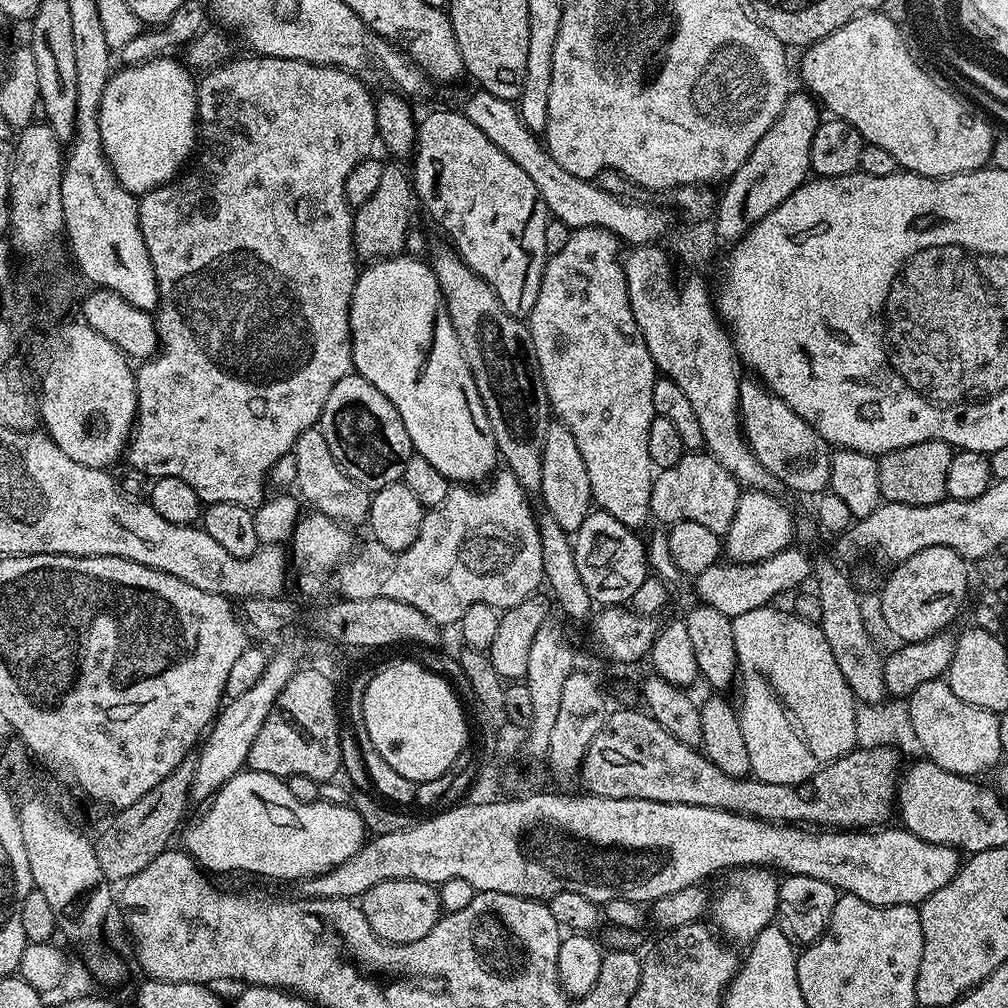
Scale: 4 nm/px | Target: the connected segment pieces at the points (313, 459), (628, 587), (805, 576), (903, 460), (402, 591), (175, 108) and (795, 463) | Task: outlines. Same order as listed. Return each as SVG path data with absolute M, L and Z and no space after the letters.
M319 427L302 433L290 455L294 458L294 466L298 470L295 491L303 503L305 500L309 504L307 506L309 509L326 514L331 520L336 520L345 526L363 525L367 521L368 511L372 505L369 489L354 482L354 478L350 478L342 470L342 466L338 466L334 454L330 454L326 442L320 435Z
M593 510L588 513L580 529L574 534L574 547L576 549L576 565L582 586L586 586L586 594L600 606L624 606L631 601L634 590L642 586L644 579L650 575L648 566L648 553L645 541L639 540L637 533L631 528L622 526L618 518L610 518L610 514Z
M789 546L781 550L778 554L774 554L774 558L766 558L759 560L753 564L734 564L731 562L717 562L714 566L710 566L710 570L702 570L702 574L695 577L696 584L696 600L701 604L710 606L714 610L718 610L722 614L733 617L738 614L750 614L750 610L758 610L759 608L769 607L779 598L783 592L789 594L795 593L801 586L809 583L810 577L813 575L813 561L808 558L804 552L799 552L796 546Z
M944 440L918 442L914 446L906 446L902 450L894 450L879 457L878 486L881 501L890 504L909 504L910 506L930 506L945 499L946 473L952 461L952 445Z
M497 471L488 483L480 486L485 488L449 487L446 502L425 511L422 530L418 530L418 538L406 550L391 552L381 544L368 542L361 552L359 549L351 559L339 565L334 576L335 583L336 580L340 583L339 595L345 600L386 598L409 603L439 626L459 625L462 614L475 604L503 610L533 599L535 592L532 591L545 583L542 538L532 512L533 501L510 471Z
M160 56L157 60L144 60L141 64L136 64L133 68L124 68L113 71L112 75L108 77L108 85L102 94L102 102L100 103L100 113L98 114L98 130L102 138L102 146L106 158L110 162L110 166L114 170L114 174L118 178L118 182L122 182L122 186L126 190L130 190L138 198L152 192L155 188L160 188L163 184L171 184L173 180L181 175L183 164L187 162L188 156L191 154L194 144L198 142L198 123L199 116L197 114L197 83L195 79L191 78L191 71L185 67L183 63L179 64L176 60L171 60L168 56Z
M744 378L740 381L740 426L744 431L744 441L750 446L754 458L766 466L766 470L777 482L796 492L812 492L819 494L828 488L828 475L830 474L830 445L819 436L782 398L768 391L759 379Z

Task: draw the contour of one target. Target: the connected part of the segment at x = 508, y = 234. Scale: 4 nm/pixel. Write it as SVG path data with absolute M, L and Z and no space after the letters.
M456 110L456 112L432 112L425 120L423 117L419 121L414 149L415 160L414 191L419 207L421 209L424 207L428 211L429 218L448 235L446 237L447 243L456 249L456 253L466 262L466 266L470 266L470 270L474 270L474 274L478 274L489 284L498 298L498 302L502 302L506 311L511 316L527 318L534 310L534 302L538 302L538 286L542 286L544 261L550 255L546 250L546 226L550 219L550 213L538 194L538 186L534 186L534 182L530 182L530 174L526 174L526 170L522 170L522 166L510 162L510 158L506 158L506 154L502 154L502 150L498 150L498 146L494 146L494 142L490 142L490 138L486 138L486 134L482 134L482 130L478 130L478 126L474 126L474 122L470 122L460 110Z

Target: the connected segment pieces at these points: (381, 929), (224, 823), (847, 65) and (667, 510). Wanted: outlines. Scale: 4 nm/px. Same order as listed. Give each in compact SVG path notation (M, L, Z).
M417 880L378 882L364 893L362 907L366 922L370 922L370 930L388 944L409 944L418 942L418 938L426 938L442 915L439 891L433 885Z
M241 770L234 778L230 778L230 782L226 782L217 790L216 795L207 801L205 808L208 809L188 829L186 829L187 827L183 829L183 832L185 832L182 848L203 869L209 870L208 868L210 868L214 872L253 872L256 876L269 876L272 880L293 880L293 882L309 880L312 876L326 874L330 870L334 870L336 866L342 866L342 862L354 858L354 854L358 854L360 845L365 843L366 840L366 829L362 818L351 806L348 804L331 804L322 799L314 802L302 802L298 798L294 798L294 794L290 794L287 783L274 774Z
M883 11L856 16L826 38L807 45L803 52L800 80L805 85L801 85L815 97L819 107L833 117L850 122L867 143L882 146L903 171L917 172L919 176L953 176L973 172L991 161L994 131L989 117L963 95L947 92L943 83L929 77L911 56L898 26Z
M688 450L682 459L674 462L674 466L655 473L650 494L651 519L661 520L664 526L698 522L709 530L723 534L727 532L730 522L734 522L741 491L730 470L726 470L726 466L722 466L722 462L715 460L707 450Z

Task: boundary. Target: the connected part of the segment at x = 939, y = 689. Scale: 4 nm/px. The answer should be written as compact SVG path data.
M947 679L922 682L922 686L914 690L914 694L906 697L906 703L915 743L920 743L920 748L924 751L921 753L942 766L942 770L959 776L980 778L983 772L988 772L993 767L992 772L1001 763L1000 759L1005 753L1002 750L999 715L978 706L970 706L970 702L962 702L962 698L958 698L958 694L950 690Z

